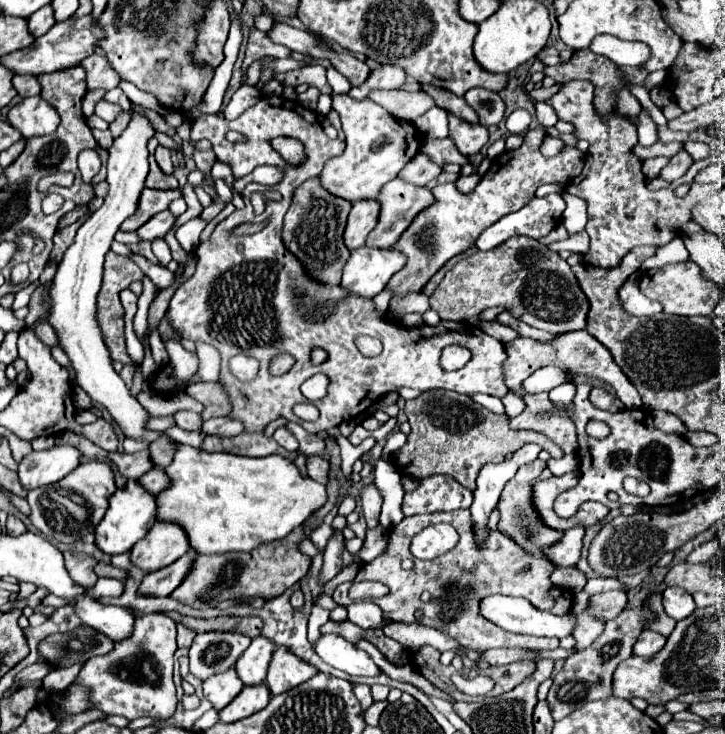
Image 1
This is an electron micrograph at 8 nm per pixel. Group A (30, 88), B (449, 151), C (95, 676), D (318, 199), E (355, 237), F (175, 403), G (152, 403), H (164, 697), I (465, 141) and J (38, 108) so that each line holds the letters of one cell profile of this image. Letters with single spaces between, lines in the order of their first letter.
A
B
C H
D
E
F G
I
J

